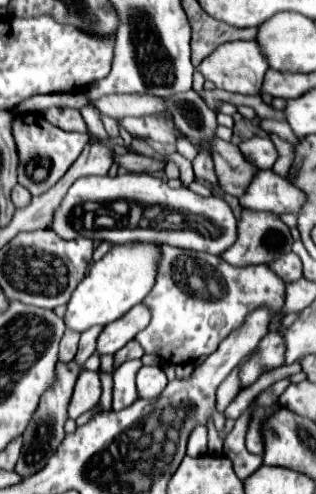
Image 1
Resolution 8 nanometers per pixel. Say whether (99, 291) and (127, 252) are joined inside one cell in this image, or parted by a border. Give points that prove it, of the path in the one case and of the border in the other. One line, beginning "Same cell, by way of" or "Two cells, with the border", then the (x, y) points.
Same cell, by way of (109, 272)

